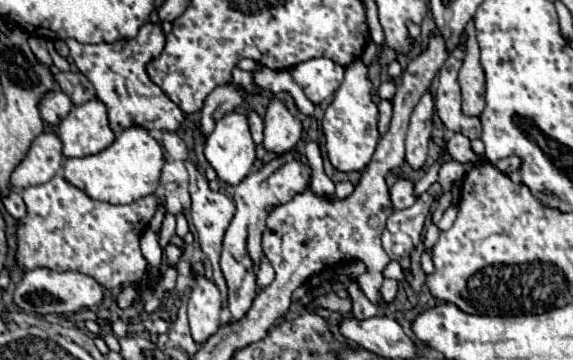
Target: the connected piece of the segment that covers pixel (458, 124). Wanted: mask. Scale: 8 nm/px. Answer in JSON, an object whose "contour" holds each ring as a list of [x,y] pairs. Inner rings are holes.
{"contour":[[[464,43],[450,53],[440,69],[440,85],[434,95],[436,99],[436,113],[442,123],[456,133],[466,135],[468,139],[478,139],[482,133],[482,125],[478,117],[468,117],[462,113],[462,97],[458,85],[458,69],[464,59]]]}

